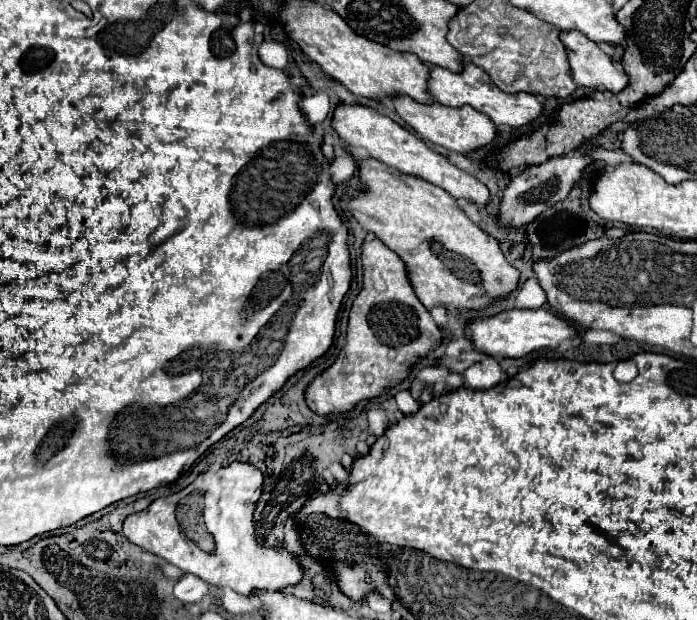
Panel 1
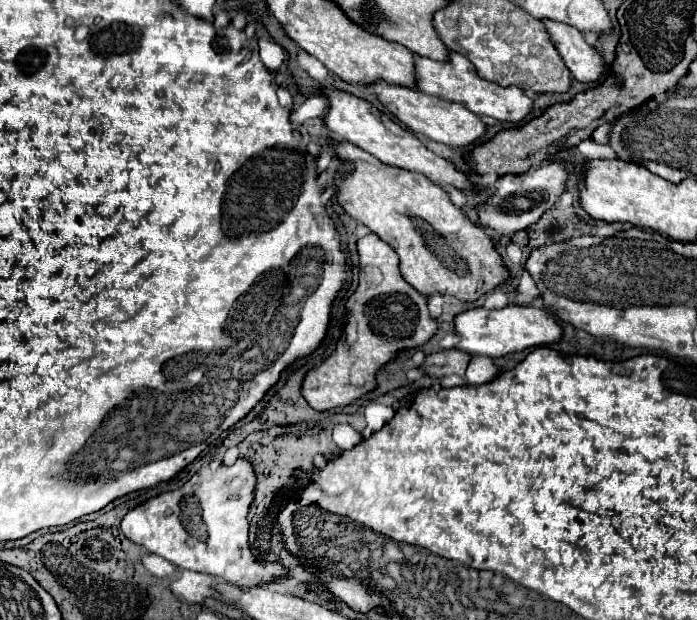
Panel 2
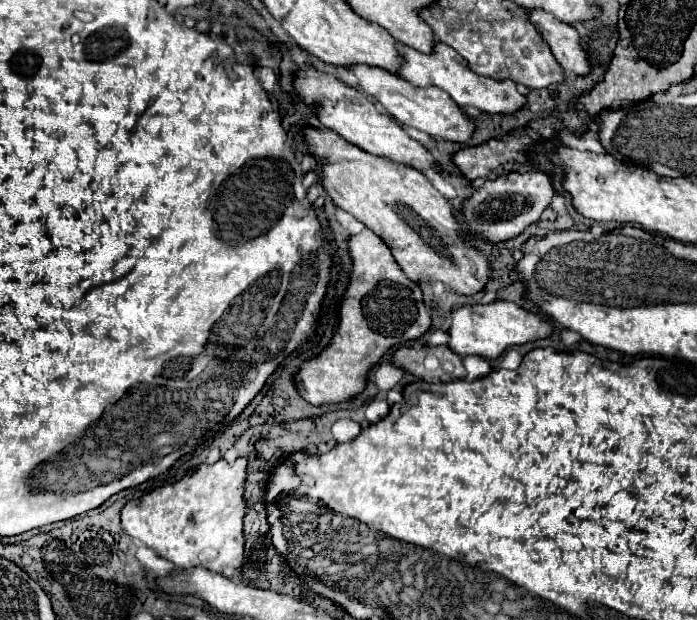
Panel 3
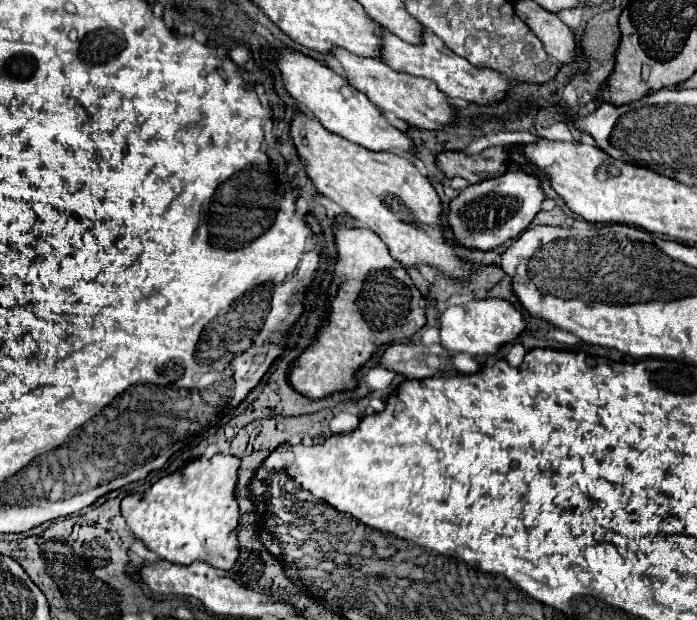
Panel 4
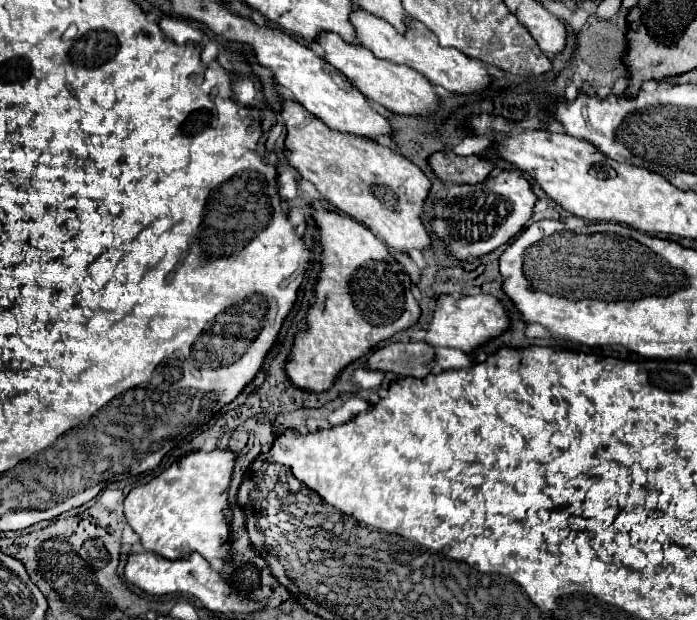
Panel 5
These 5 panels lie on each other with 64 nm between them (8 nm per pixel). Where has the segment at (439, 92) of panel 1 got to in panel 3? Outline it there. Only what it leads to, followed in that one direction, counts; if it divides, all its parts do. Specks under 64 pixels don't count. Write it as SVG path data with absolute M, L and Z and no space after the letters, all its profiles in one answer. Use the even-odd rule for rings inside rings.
M440 40L434 42L434 48L430 54L418 52L414 48L406 48L402 42L396 44L396 50L402 62L398 68L398 76L406 78L408 82L416 86L430 86L430 84L438 86L440 90L448 92L450 98L460 106L474 106L478 110L492 112L492 114L512 114L526 102L524 96L516 90L516 84L512 80L496 80L488 76L478 76L476 72L468 68L466 60L458 56L458 52L454 52L450 46L446 46Z

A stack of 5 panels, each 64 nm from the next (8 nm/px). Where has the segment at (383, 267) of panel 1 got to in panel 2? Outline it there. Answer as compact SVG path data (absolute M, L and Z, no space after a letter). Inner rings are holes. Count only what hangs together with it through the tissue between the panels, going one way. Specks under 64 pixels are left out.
M372 232L358 240L360 284L348 298L348 318L344 338L336 350L302 380L302 396L314 410L332 410L348 406L376 386L376 370L396 356L398 350L422 346L436 332L436 320L430 316L426 298L412 288L398 270L398 256Z

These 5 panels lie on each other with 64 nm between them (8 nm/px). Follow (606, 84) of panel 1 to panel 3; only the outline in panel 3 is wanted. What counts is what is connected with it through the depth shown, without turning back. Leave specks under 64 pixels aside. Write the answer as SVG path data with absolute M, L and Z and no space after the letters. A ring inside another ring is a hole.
M540 8L526 10L530 22L536 26L536 30L542 34L542 38L548 42L554 58L566 72L574 74L588 74L590 62L586 58L586 52L580 44L580 36L574 26L566 22L558 22L548 12L542 12Z

